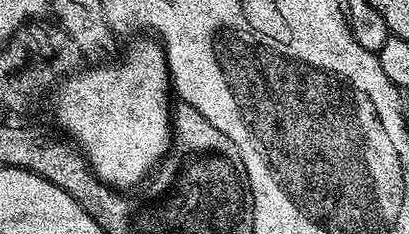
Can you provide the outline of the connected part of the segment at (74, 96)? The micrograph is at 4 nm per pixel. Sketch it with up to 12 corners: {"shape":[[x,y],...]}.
{"shape":[[161,43],[75,71],[55,122],[90,169],[137,189],[172,143]]}

